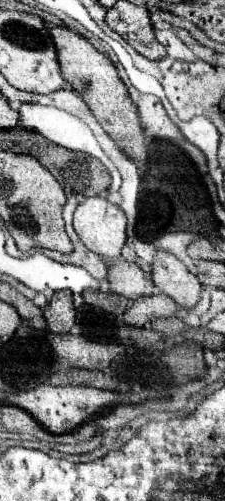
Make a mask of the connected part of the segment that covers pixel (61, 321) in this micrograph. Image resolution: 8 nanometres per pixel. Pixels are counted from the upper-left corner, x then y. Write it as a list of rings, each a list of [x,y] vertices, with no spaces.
[[[57,291],[49,301],[47,309],[43,309],[51,333],[69,333],[75,325],[75,307],[71,299],[71,291]]]

